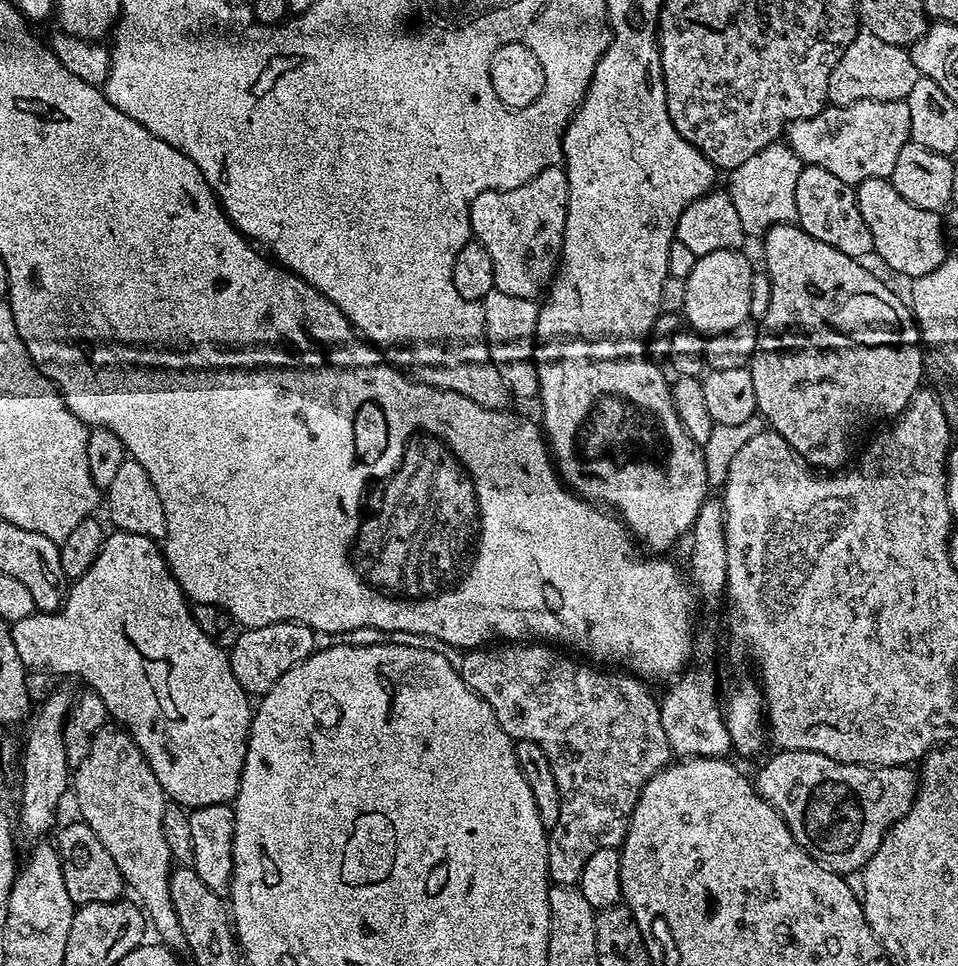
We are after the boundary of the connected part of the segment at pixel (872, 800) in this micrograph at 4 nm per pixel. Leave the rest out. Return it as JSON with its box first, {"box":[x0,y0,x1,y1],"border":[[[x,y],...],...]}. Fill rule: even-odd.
{"box":[754,750,918,874],"border":[[[776,750],[773,756],[757,770],[754,783],[758,794],[790,826],[790,834],[816,859],[816,863],[824,865],[832,872],[849,874],[859,873],[866,862],[875,854],[884,835],[908,815],[916,800],[918,776],[911,767],[875,768],[869,764],[847,764],[834,758],[826,758],[826,754],[818,754],[810,750]]]}

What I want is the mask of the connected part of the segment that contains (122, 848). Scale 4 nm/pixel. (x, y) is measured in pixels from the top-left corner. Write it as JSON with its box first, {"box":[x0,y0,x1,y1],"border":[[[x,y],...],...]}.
{"box":[72,726,186,950],"border":[[[106,726],[97,731],[92,737],[87,758],[75,769],[72,792],[76,794],[76,804],[81,814],[79,817],[88,823],[98,838],[102,840],[106,850],[110,851],[111,857],[114,858],[124,878],[125,885],[130,892],[133,891],[138,896],[136,898],[148,917],[151,929],[153,926],[158,934],[157,939],[165,947],[173,950],[183,949],[186,946],[185,934],[182,932],[181,922],[178,921],[170,892],[169,880],[172,877],[174,861],[162,831],[162,814],[165,813],[168,799],[148,759],[127,731],[114,726]]]}

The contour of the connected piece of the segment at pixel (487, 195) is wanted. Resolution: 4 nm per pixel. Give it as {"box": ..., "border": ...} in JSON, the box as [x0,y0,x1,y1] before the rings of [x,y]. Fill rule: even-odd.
{"box":[467,166,569,300],"border":[[[557,166],[542,170],[542,174],[530,178],[530,182],[522,182],[522,186],[488,188],[472,200],[468,205],[467,227],[475,243],[490,254],[494,270],[492,287],[503,294],[530,300],[536,300],[547,289],[564,251],[569,198],[567,171]]]}

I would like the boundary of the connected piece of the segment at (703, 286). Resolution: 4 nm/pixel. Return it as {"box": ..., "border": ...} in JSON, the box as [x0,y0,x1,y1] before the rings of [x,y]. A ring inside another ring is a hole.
{"box":[682,248,754,337],"border":[[[723,248],[696,258],[694,270],[690,270],[684,280],[686,302],[682,316],[691,331],[712,337],[742,326],[749,319],[754,266],[742,253],[734,248]]]}

